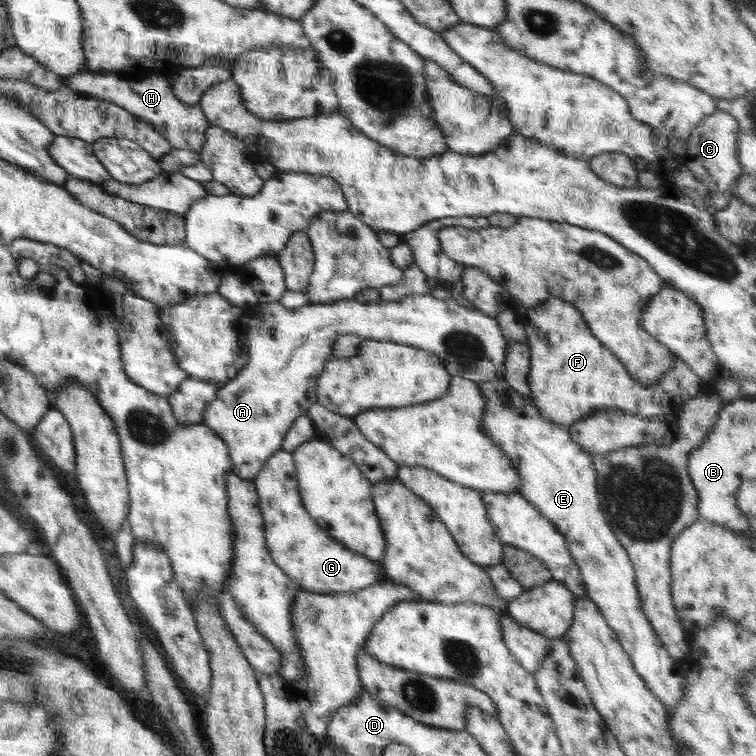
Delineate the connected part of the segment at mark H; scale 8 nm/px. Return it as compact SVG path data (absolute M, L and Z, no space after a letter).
M84 70L78 74L62 76L64 86L84 96L108 100L121 106L128 113L147 120L160 133L172 149L186 149L200 153L205 141L205 132L210 124L199 106L185 106L176 99L168 76L154 73L145 78L125 79L115 73L92 73Z

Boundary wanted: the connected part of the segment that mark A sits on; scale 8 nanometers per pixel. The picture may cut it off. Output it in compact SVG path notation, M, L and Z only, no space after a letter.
M410 294L404 297L400 301L396 302L384 302L382 300L378 303L360 303L355 298L338 300L336 303L321 303L316 305L309 305L300 309L288 309L282 307L279 302L276 304L258 304L258 310L252 318L247 322L247 344L249 359L248 364L245 364L244 368L238 372L238 375L230 380L223 387L218 388L218 394L216 398L208 404L205 410L205 414L202 416L202 424L212 428L220 436L221 440L227 445L230 453L230 459L232 459L231 472L246 480L253 480L258 476L258 472L262 470L264 462L272 456L272 454L279 452L282 449L284 438L291 424L299 417L307 414L308 409L317 402L316 394L316 382L318 377L324 371L326 360L332 355L332 347L336 338L344 334L352 334L358 336L363 341L389 341L397 344L406 344L410 347L415 347L424 351L433 352L436 356L443 359L445 368L451 376L458 376L466 380L473 381L474 383L489 382L494 380L503 379L505 376L504 360L506 360L506 351L509 344L504 339L500 326L496 323L495 318L484 315L484 312L476 308L468 308L464 304L458 304L455 299L438 299L431 294Z

